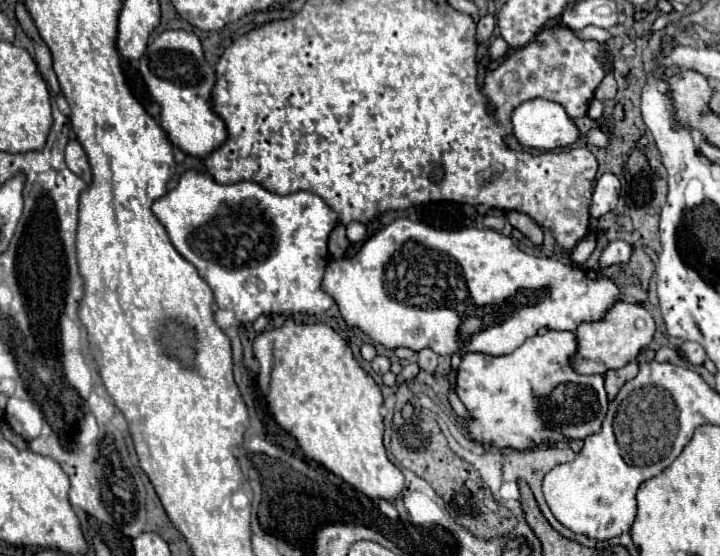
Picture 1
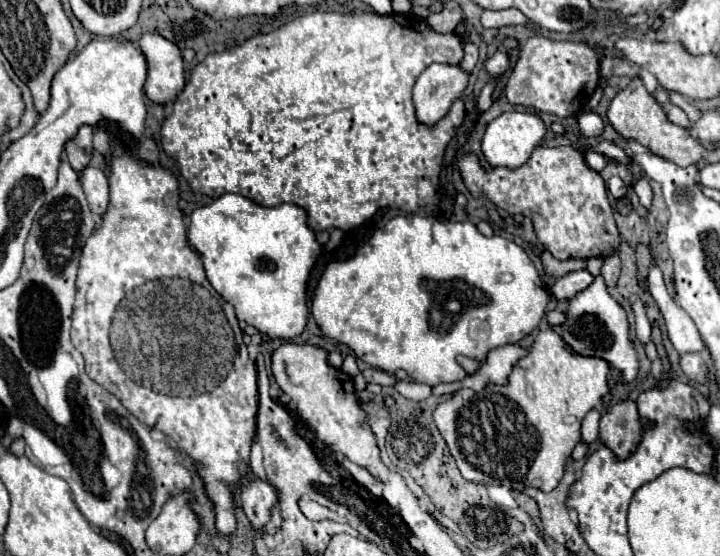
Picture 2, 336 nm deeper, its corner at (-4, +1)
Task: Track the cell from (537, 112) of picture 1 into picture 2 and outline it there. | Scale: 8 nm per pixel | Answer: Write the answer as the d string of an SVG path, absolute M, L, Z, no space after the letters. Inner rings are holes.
M512 111L512 113L502 113L500 117L496 117L492 123L488 123L486 133L482 137L482 153L484 159L492 165L492 167L508 167L508 169L518 169L522 167L530 153L534 151L534 147L538 147L544 139L546 127L542 123L542 119L534 113L520 113L520 111Z

